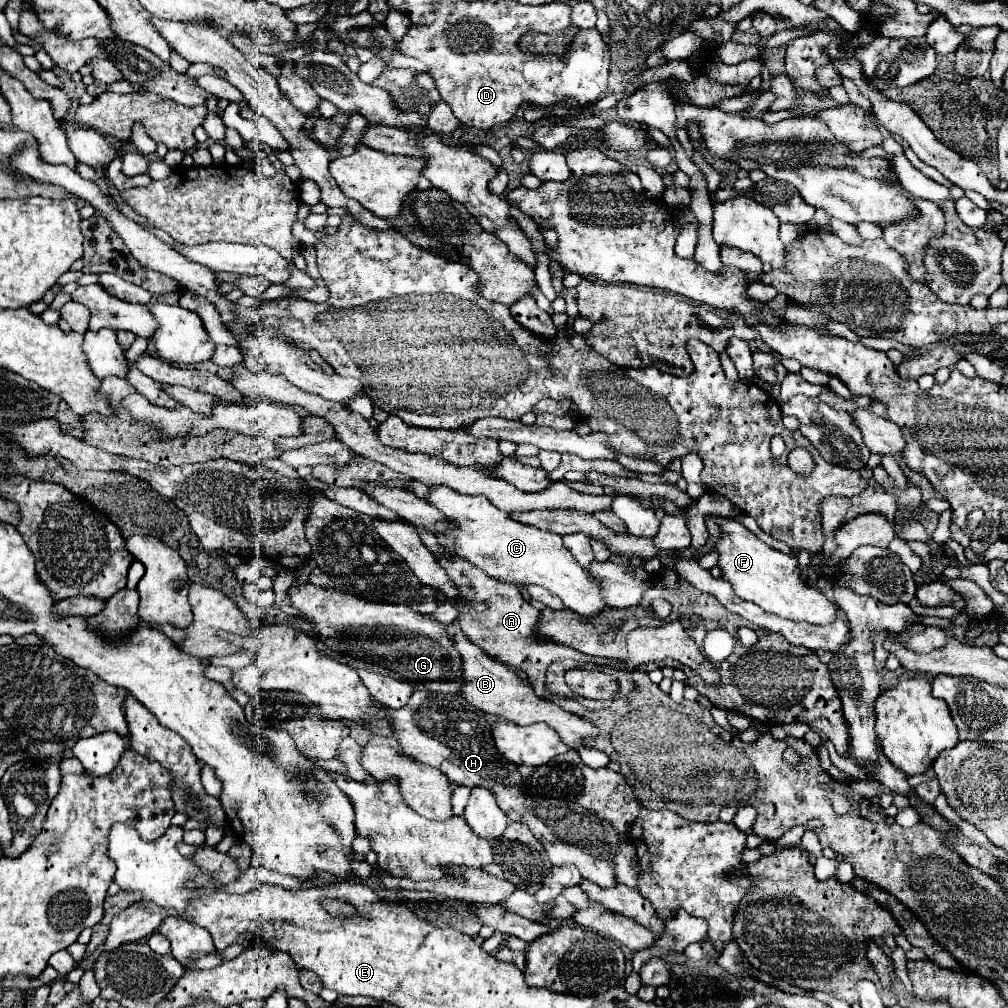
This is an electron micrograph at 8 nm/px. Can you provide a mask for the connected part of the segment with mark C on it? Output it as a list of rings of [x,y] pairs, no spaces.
[[[431,485],[425,501],[451,521],[451,529],[435,533],[439,537],[439,545],[447,545],[451,553],[483,569],[489,577],[503,583],[541,585],[549,593],[557,595],[565,607],[583,617],[591,617],[605,609],[599,587],[589,581],[583,567],[563,547],[561,535],[515,521],[509,513],[491,505],[483,495],[461,495],[445,485]]]

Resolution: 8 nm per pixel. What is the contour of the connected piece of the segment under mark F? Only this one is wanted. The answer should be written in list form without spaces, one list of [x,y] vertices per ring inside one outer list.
[[[705,515],[705,519],[713,519],[721,531],[721,537],[711,547],[711,551],[719,555],[717,567],[721,569],[721,579],[731,583],[737,597],[751,601],[769,613],[793,621],[809,621],[815,625],[835,621],[837,615],[835,603],[831,603],[821,591],[807,587],[807,583],[799,579],[799,567],[793,555],[781,553],[765,545],[737,519],[727,519],[719,515]]]

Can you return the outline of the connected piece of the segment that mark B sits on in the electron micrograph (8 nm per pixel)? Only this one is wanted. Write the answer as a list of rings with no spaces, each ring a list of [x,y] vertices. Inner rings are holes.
[[[454,622],[445,625],[451,639],[455,641],[455,647],[461,655],[461,697],[471,703],[473,707],[477,707],[483,713],[491,713],[497,715],[501,719],[507,719],[515,725],[533,725],[533,723],[545,723],[551,729],[555,729],[561,737],[561,741],[565,745],[569,745],[571,749],[581,747],[585,737],[597,737],[599,729],[595,729],[589,721],[563,711],[559,705],[555,705],[553,701],[545,701],[541,697],[537,697],[529,685],[529,681],[519,679],[515,675],[515,669],[511,665],[503,665],[501,661],[495,661],[493,657],[487,657],[487,653],[483,653],[483,649],[479,649],[475,643],[467,641],[463,635],[459,625]]]

